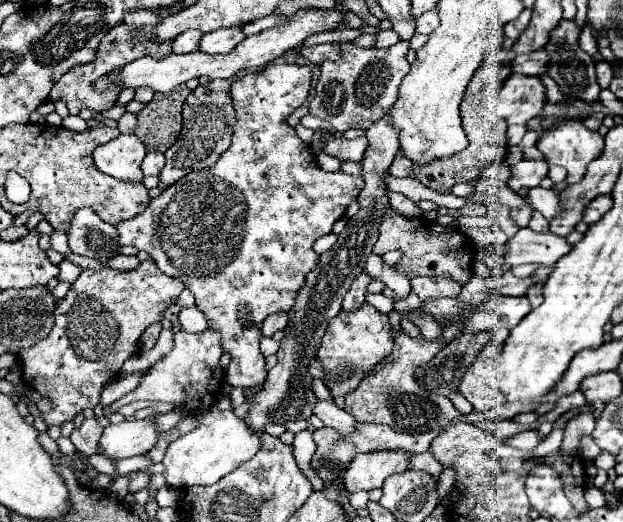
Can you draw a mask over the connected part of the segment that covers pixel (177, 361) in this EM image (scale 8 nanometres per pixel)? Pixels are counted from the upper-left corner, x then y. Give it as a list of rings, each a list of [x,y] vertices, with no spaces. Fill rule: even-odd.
[[[207,329],[203,333],[179,331],[179,333],[175,333],[175,345],[173,345],[171,353],[167,353],[153,367],[149,367],[147,373],[141,377],[139,385],[131,393],[127,393],[125,397],[121,397],[119,401],[115,401],[111,405],[111,409],[119,409],[131,401],[155,399],[155,401],[173,403],[183,413],[183,419],[171,431],[159,433],[153,449],[145,453],[145,457],[149,457],[153,463],[161,463],[169,441],[175,441],[177,437],[197,429],[199,417],[211,405],[215,405],[217,399],[221,399],[221,395],[223,395],[223,367],[219,365],[221,353],[223,353],[223,347],[221,347],[221,333],[219,331],[213,331],[213,329]]]

